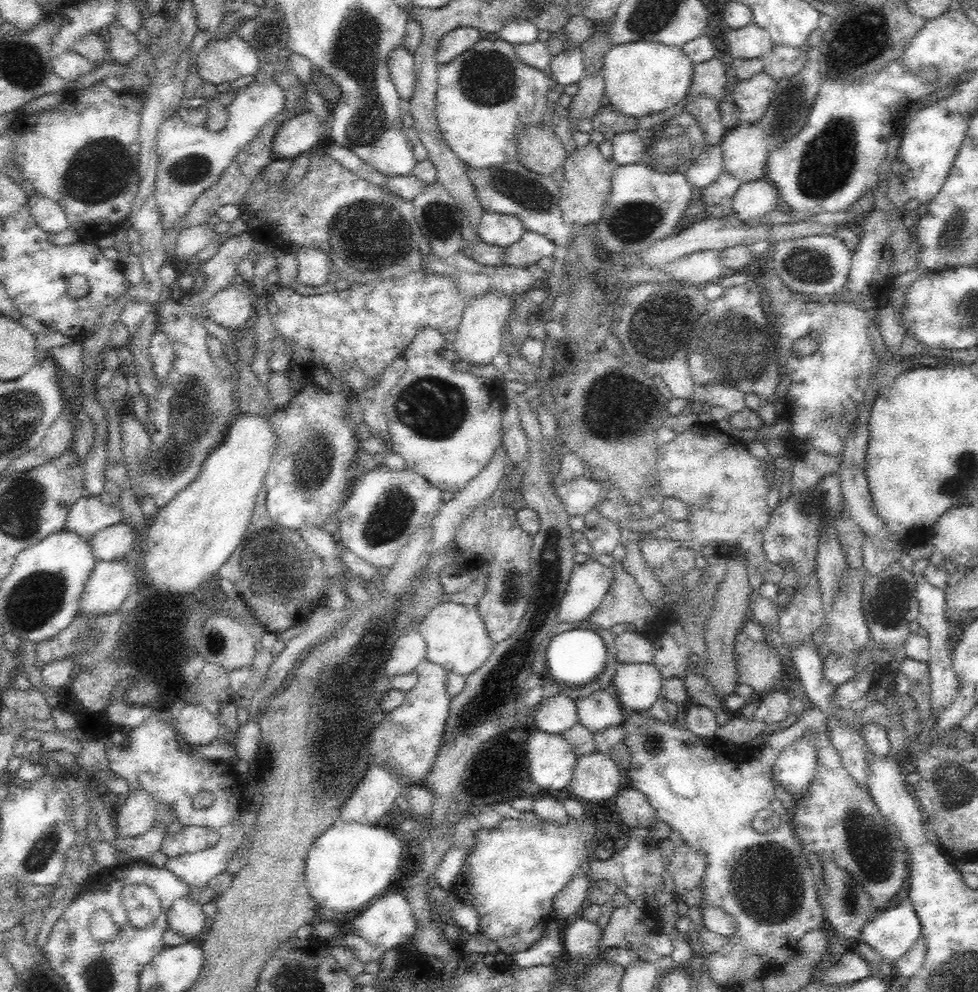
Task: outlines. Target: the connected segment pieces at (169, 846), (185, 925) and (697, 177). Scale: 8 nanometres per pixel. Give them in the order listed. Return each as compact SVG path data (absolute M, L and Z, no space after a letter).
M182 827L180 832L168 832L159 850L167 857L182 853L192 854L215 845L219 834L209 827Z
M189 895L174 900L167 913L169 928L186 938L194 938L200 932L205 932L204 921L207 917L202 907Z
M721 146L706 147L686 169L686 180L694 188L710 186L723 173Z

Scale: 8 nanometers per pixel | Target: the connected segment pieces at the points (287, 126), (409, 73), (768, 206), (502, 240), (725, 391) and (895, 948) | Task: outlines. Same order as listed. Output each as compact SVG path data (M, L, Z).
M314 112L292 114L281 124L274 135L271 149L279 159L294 159L303 153L314 151L320 144L318 138L320 121Z
M404 46L392 49L388 57L387 67L399 98L409 100L414 92L416 82L413 53Z
M763 179L744 182L732 197L733 215L746 226L759 228L761 219L775 209L778 191Z
M484 211L477 224L479 238L488 244L506 248L520 240L527 228L513 214Z
M710 384L708 388L695 386L692 402L701 403L706 408L720 406L729 415L736 415L744 410L745 394L737 388L722 386L721 384Z
M906 896L888 910L877 912L861 931L860 940L882 955L885 962L896 962L922 935L913 905Z

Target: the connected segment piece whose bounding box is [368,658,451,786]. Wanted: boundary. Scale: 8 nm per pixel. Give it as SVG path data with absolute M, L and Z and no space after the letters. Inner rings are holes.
M425 658L415 671L417 683L414 688L405 692L403 703L385 713L384 719L372 730L368 742L368 762L396 774L406 785L422 786L435 768L440 753L451 696L447 693L447 670L443 666Z

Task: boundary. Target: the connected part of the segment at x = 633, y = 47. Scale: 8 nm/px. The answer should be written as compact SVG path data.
M658 42L616 44L604 55L601 75L609 104L620 114L642 118L682 102L690 90L694 63L682 48Z

